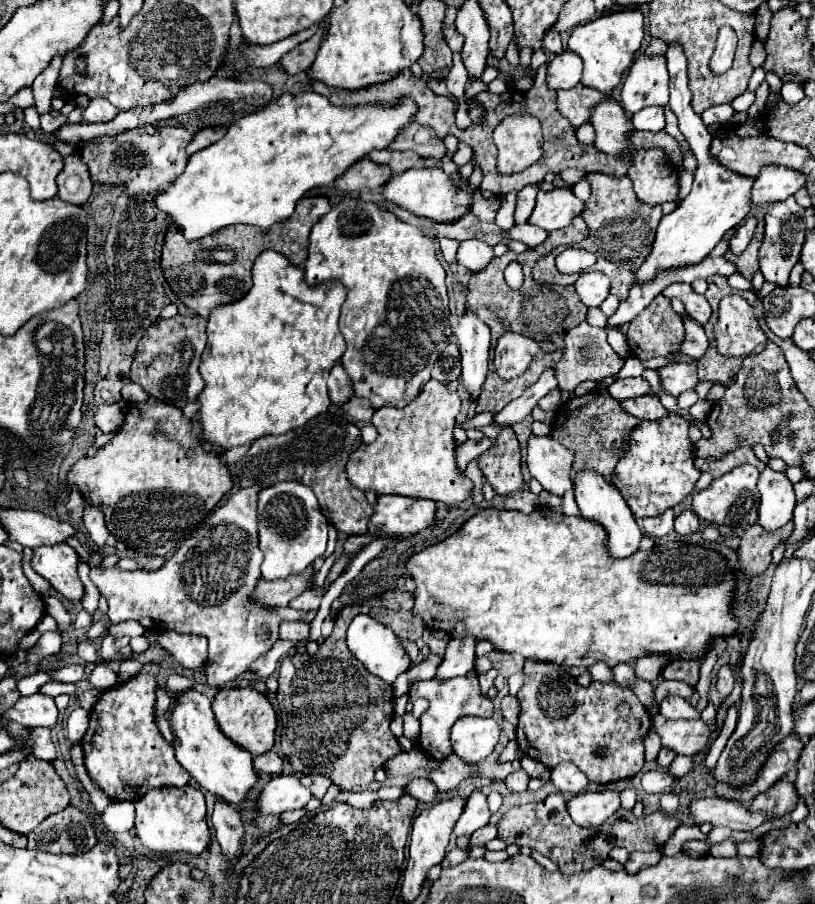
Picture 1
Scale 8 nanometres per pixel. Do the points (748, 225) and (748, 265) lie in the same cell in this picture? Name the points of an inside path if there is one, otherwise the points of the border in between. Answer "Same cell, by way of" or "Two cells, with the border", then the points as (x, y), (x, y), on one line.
Two cells, with the border (730, 255), (740, 256), (748, 248), (748, 245), (750, 244), (750, 241), (753, 239), (753, 234), (757, 227), (757, 220)

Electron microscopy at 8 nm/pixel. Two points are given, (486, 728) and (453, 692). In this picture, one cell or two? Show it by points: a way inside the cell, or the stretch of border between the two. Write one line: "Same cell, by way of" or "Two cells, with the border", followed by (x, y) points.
Two cells, with the border (453, 754), (451, 730), (458, 719), (465, 716), (492, 718)

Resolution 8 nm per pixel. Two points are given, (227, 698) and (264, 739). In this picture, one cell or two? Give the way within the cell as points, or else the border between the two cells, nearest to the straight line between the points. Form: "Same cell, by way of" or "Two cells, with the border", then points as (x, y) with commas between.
Same cell, by way of (246, 732)

